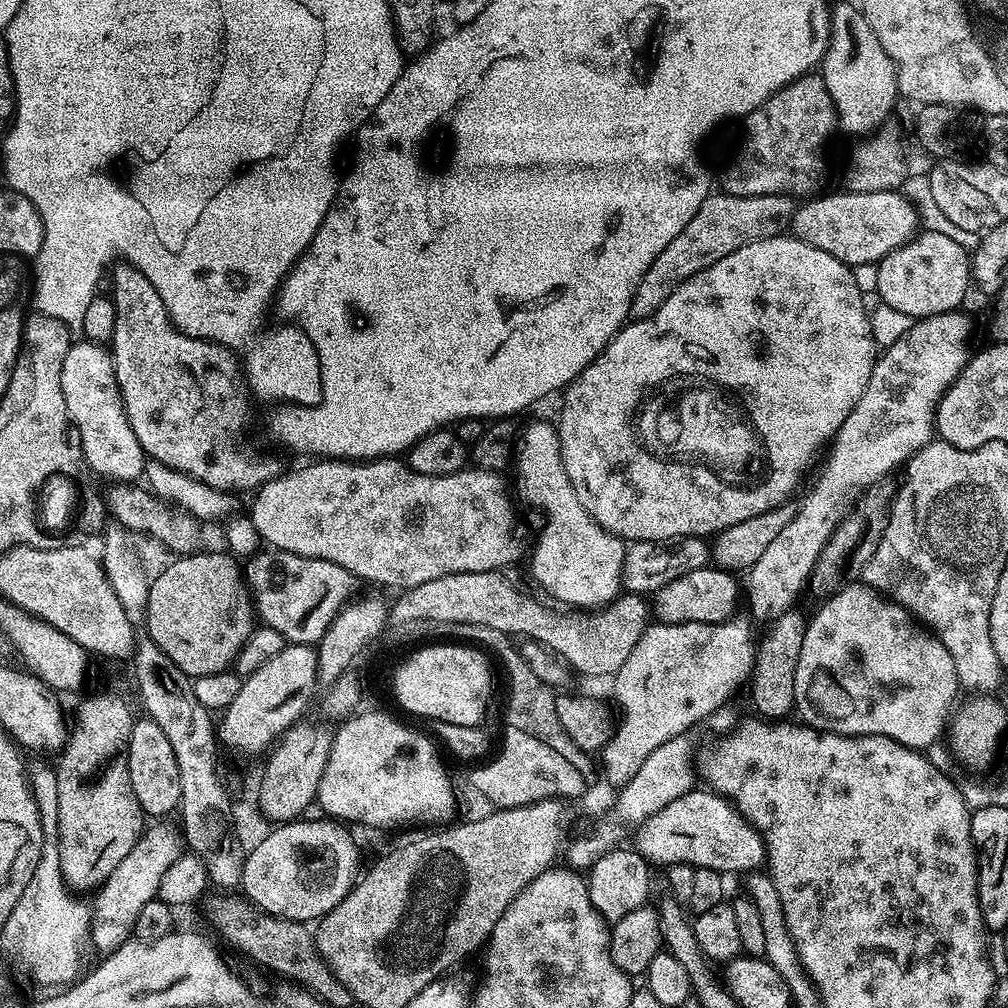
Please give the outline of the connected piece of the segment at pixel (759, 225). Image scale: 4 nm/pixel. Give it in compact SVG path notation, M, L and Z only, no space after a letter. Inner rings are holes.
M723 190L713 191L706 202L698 206L698 214L690 218L686 230L650 262L650 270L642 274L642 282L638 282L638 290L634 290L629 317L632 320L650 318L686 278L706 270L706 266L714 266L718 258L726 258L726 254L734 254L734 250L750 242L781 235L791 225L793 211L794 200L790 196L732 196Z

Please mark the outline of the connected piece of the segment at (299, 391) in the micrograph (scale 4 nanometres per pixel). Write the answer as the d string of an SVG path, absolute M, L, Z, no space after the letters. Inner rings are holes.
M284 324L284 327L278 328L272 331L270 334L266 335L264 338L260 339L256 338L251 341L249 348L245 351L246 360L242 362L242 371L245 375L245 383L249 390L249 393L256 399L256 397L262 400L280 400L276 402L285 402L294 406L299 407L316 407L320 404L322 394L324 391L322 390L322 382L321 382L321 366L320 359L318 358L316 347L312 342L310 342L310 338L304 331L302 331L298 326L292 324Z

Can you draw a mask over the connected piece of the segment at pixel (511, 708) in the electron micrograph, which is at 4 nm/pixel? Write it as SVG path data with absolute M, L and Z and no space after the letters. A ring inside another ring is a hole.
M437 624L434 632L437 632L437 637L451 638L456 642L471 642L476 646L483 646L489 653L496 652L496 656L500 660L504 660L504 668L508 671L508 721L507 727L514 730L523 730L525 734L530 734L530 738L538 738L542 742L546 742L546 746L550 746L558 754L562 754L562 758L566 758L574 766L578 766L580 771L588 774L591 773L592 764L589 753L581 750L574 741L570 738L570 734L566 734L566 730L562 730L562 722L558 722L558 710L556 709L557 693L552 692L552 688L524 661L524 656L515 648L513 637L508 636L502 630L490 630L490 626L470 626L469 624Z

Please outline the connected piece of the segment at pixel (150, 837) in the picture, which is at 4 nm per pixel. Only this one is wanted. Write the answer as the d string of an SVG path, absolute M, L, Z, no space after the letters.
M156 822L153 826L145 827L144 832L140 836L139 842L134 846L134 850L130 850L130 854L126 854L126 858L122 858L122 862L118 862L118 866L114 866L114 874L110 874L110 878L106 878L106 882L101 884L95 893L96 901L93 902L92 908L90 904L90 916L92 912L92 944L96 948L104 948L105 953L113 952L118 946L122 946L132 936L132 927L134 922L138 922L138 914L142 911L142 906L146 906L146 902L157 899L160 883L162 882L162 874L166 874L166 870L170 870L170 866L174 866L174 862L182 854L182 832L172 822Z

